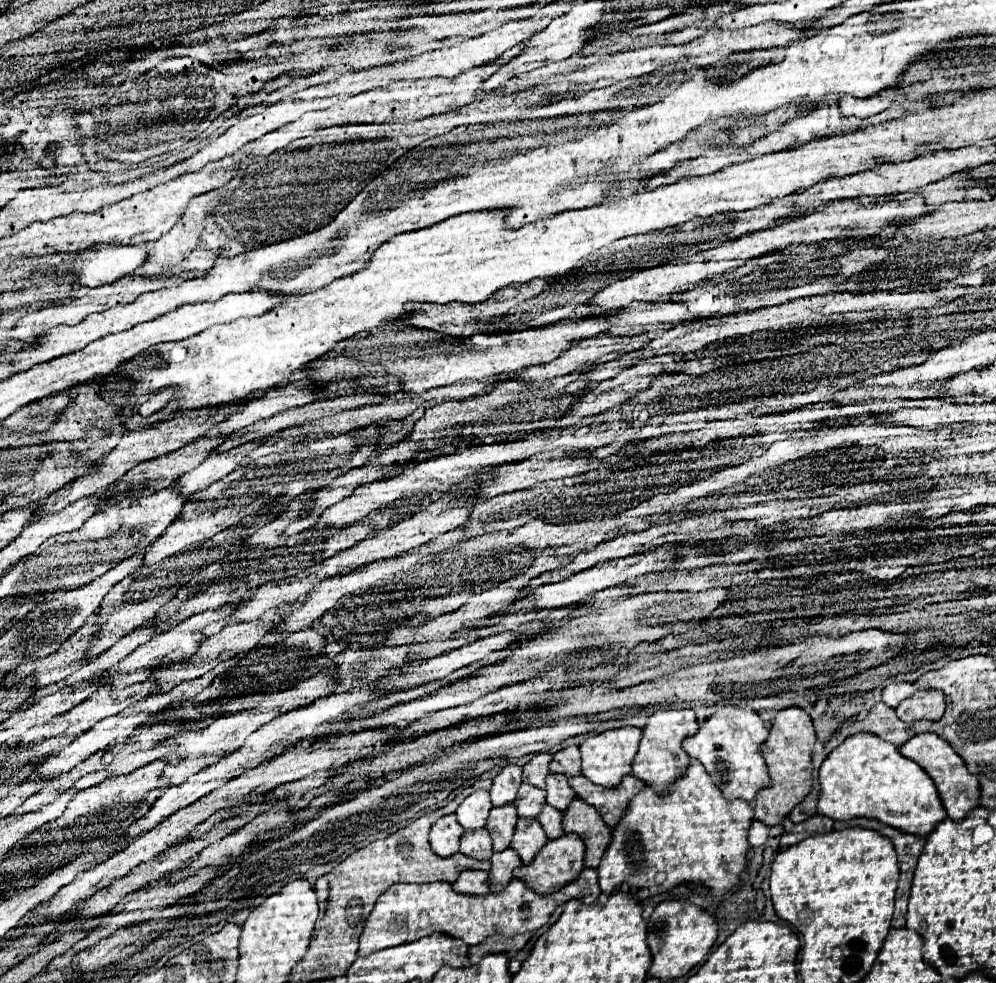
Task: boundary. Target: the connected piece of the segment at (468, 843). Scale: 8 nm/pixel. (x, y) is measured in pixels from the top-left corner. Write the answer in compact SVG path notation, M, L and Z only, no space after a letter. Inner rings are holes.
M477 830L473 834L465 834L461 838L461 854L471 856L475 860L491 860L491 836L487 830Z

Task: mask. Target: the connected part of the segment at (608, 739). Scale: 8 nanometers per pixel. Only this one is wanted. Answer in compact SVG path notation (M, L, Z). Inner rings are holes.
M619 728L609 730L597 736L587 736L583 744L579 746L581 758L583 758L583 776L589 778L593 784L605 786L605 788L617 788L623 780L623 776L629 776L633 758L637 754L641 742L641 730L639 728Z

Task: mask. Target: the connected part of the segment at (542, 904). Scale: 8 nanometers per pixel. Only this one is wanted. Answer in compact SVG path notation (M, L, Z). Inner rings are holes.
M585 868L577 882L569 886L541 896L533 894L521 880L513 880L501 894L489 894L489 898L469 898L465 894L457 894L447 882L431 882L431 884L393 884L373 908L365 930L359 938L359 956L369 956L383 948L393 948L399 944L415 942L417 938L431 936L435 932L447 934L453 938L461 938L467 946L475 946L485 942L491 934L501 934L513 938L517 934L535 932L545 926L559 904L569 900L589 900L587 904L597 902L601 888L597 884L597 872Z

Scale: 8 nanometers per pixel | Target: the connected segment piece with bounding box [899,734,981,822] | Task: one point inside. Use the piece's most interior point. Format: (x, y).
(959, 790)

